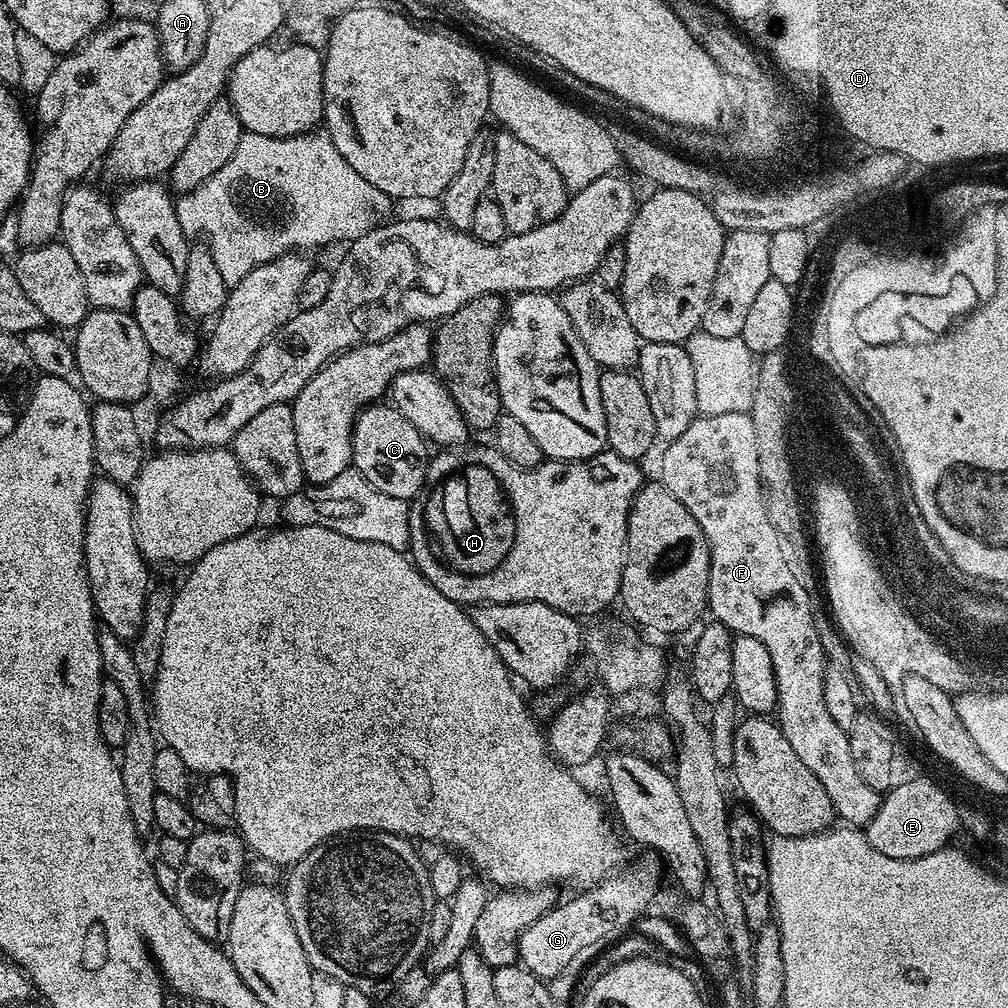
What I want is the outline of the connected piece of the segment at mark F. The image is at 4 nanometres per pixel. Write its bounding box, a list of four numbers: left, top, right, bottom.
[659,412,882,829]

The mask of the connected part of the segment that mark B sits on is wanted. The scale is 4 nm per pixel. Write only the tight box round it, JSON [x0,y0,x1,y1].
[175,130,394,286]

